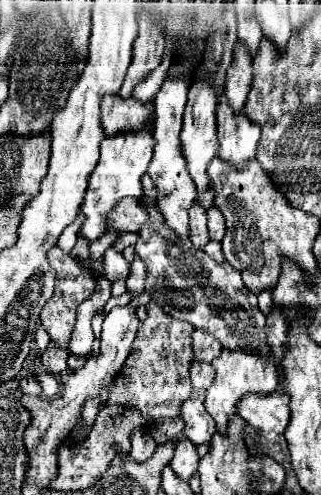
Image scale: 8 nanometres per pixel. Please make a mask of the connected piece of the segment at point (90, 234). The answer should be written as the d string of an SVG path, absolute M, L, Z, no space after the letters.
M147 127L143 131L117 133L115 137L105 137L101 141L101 159L99 159L99 165L95 167L95 173L91 173L91 177L89 177L87 195L81 203L81 213L85 215L85 219L81 223L79 235L83 239L93 243L109 231L109 225L107 225L109 223L109 211L115 209L119 199L123 199L123 197L141 199L143 191L141 191L139 179L147 171L147 165L153 157L153 145L155 145L155 139L147 131Z

